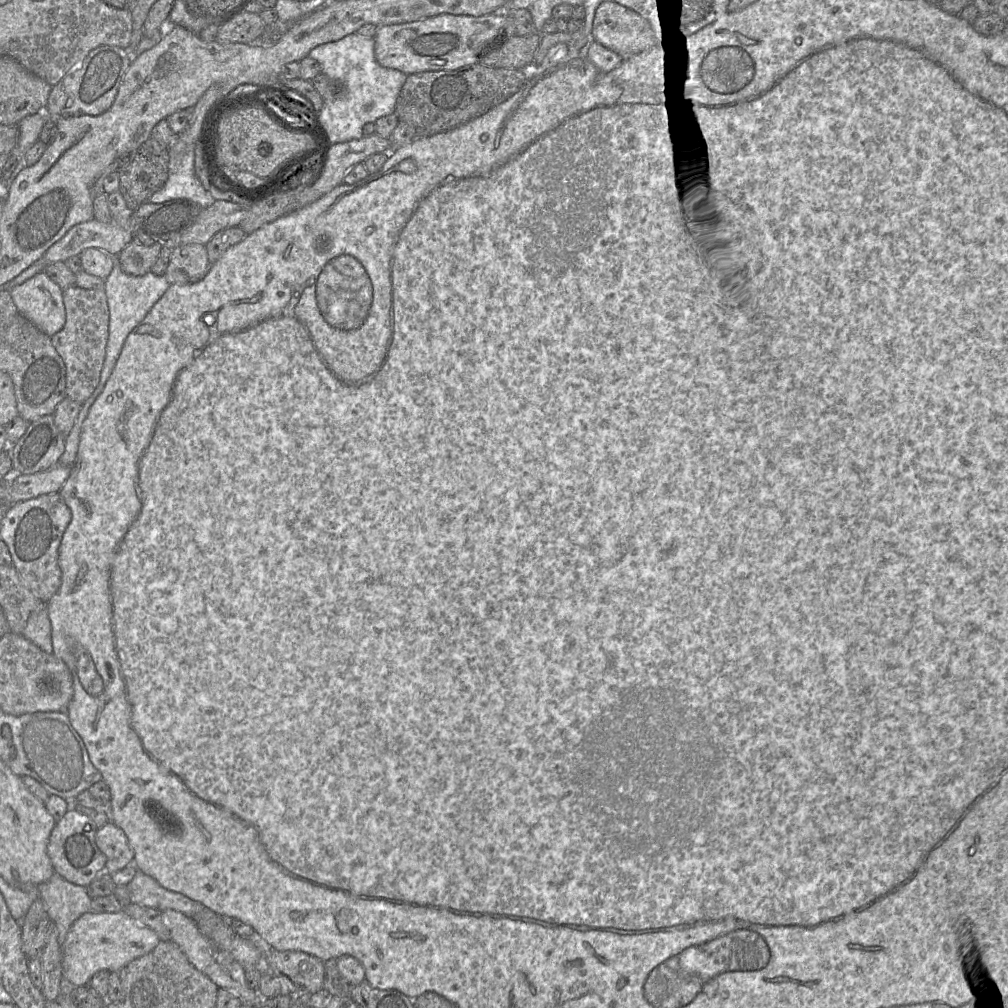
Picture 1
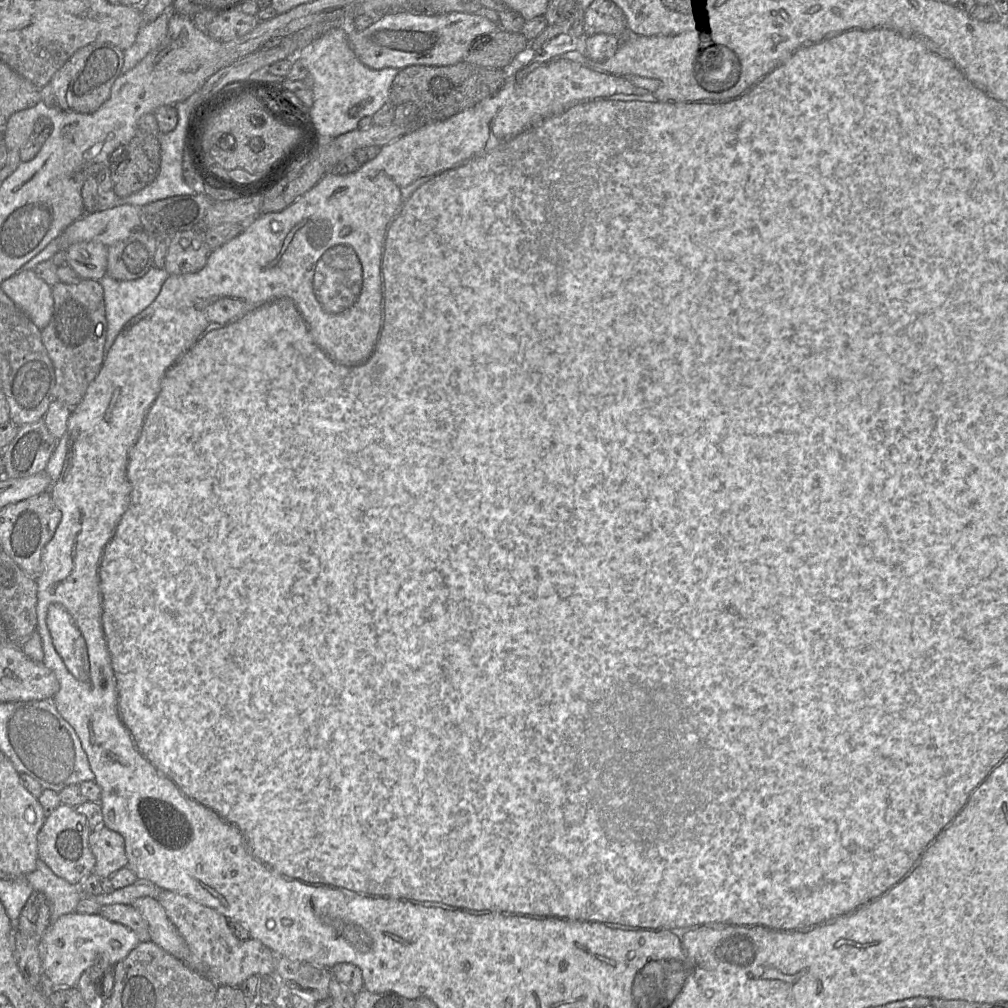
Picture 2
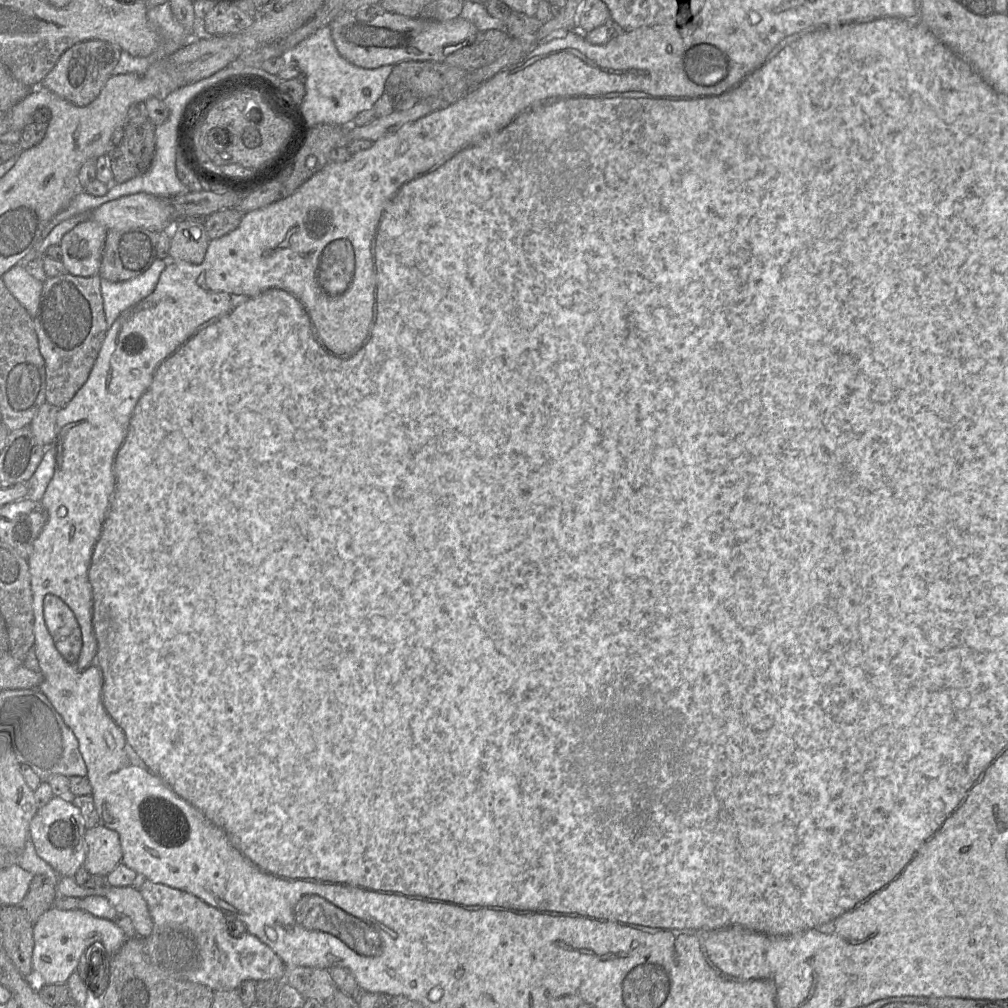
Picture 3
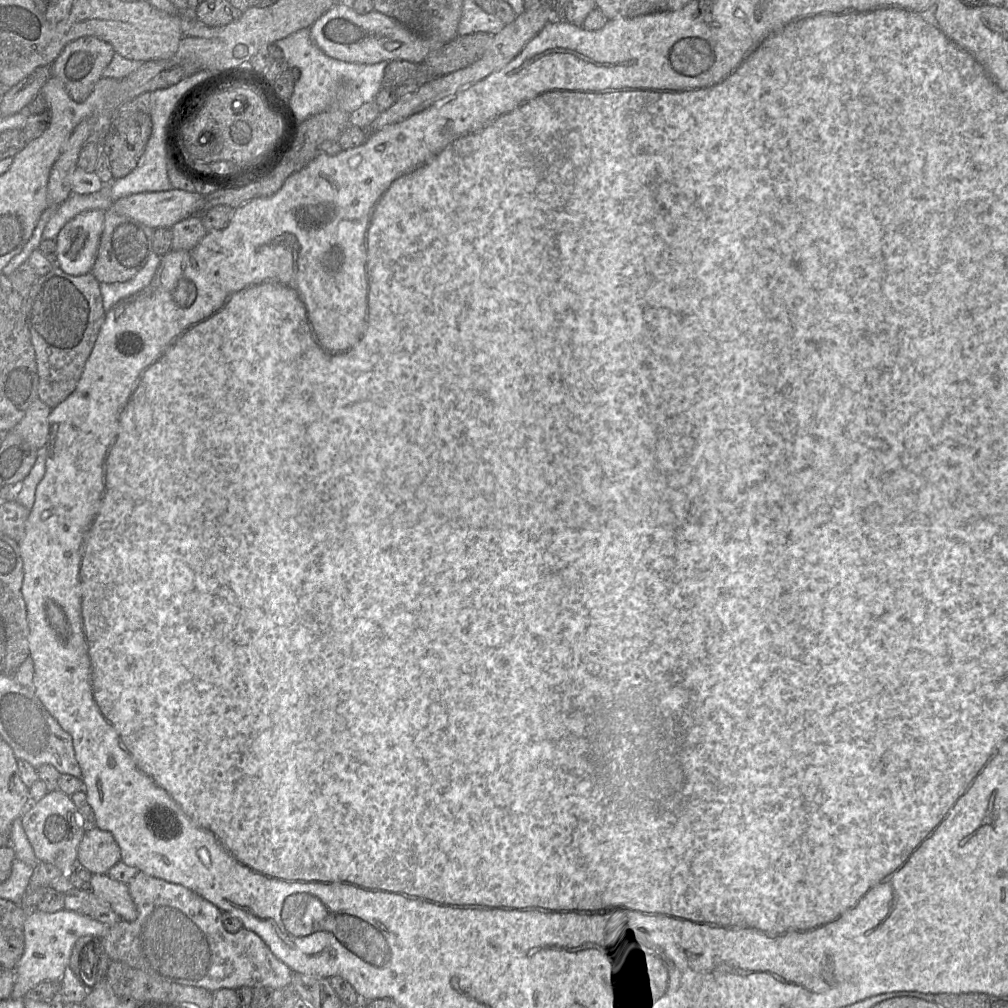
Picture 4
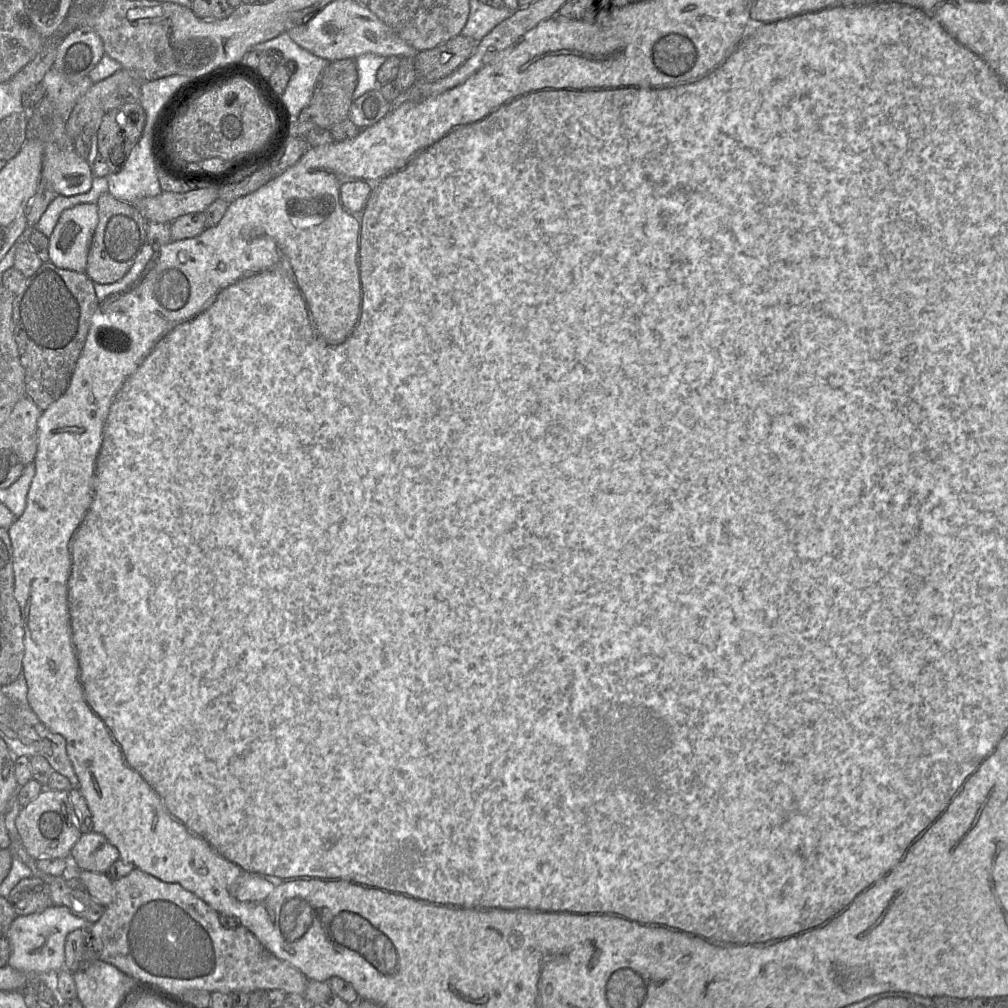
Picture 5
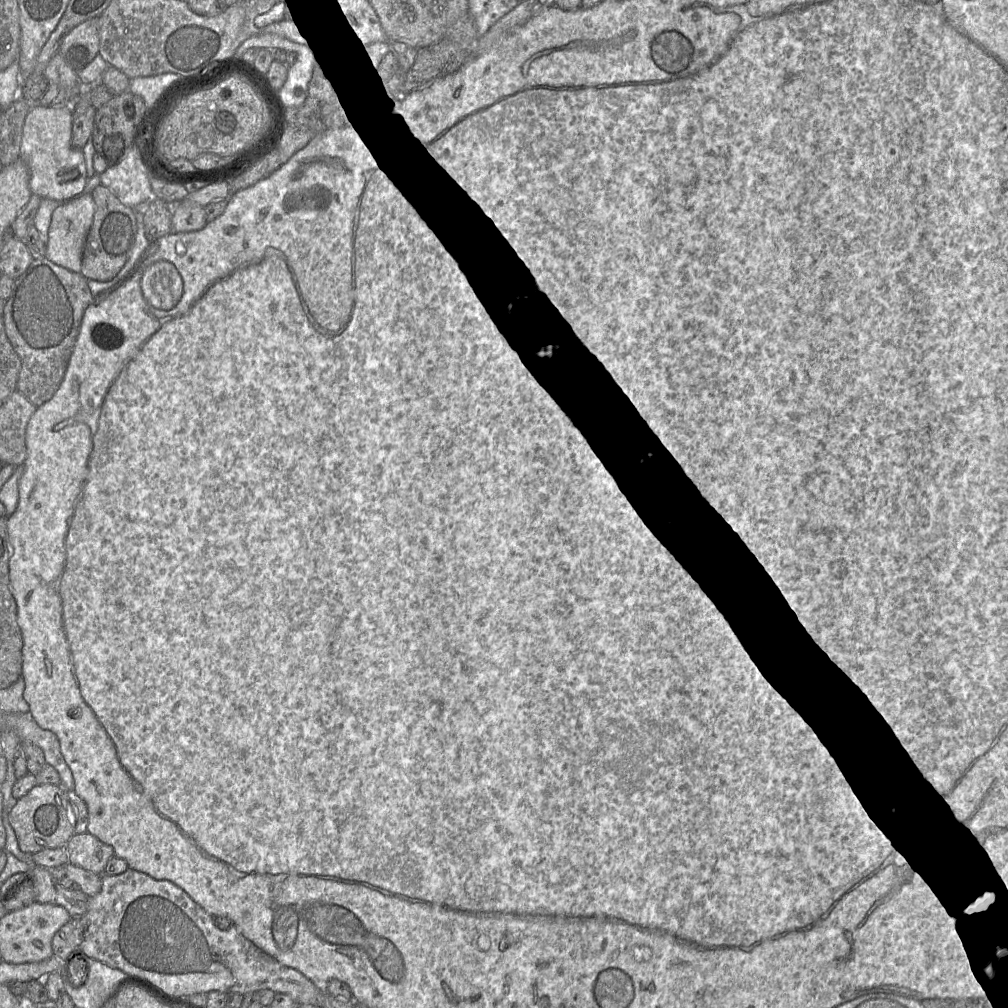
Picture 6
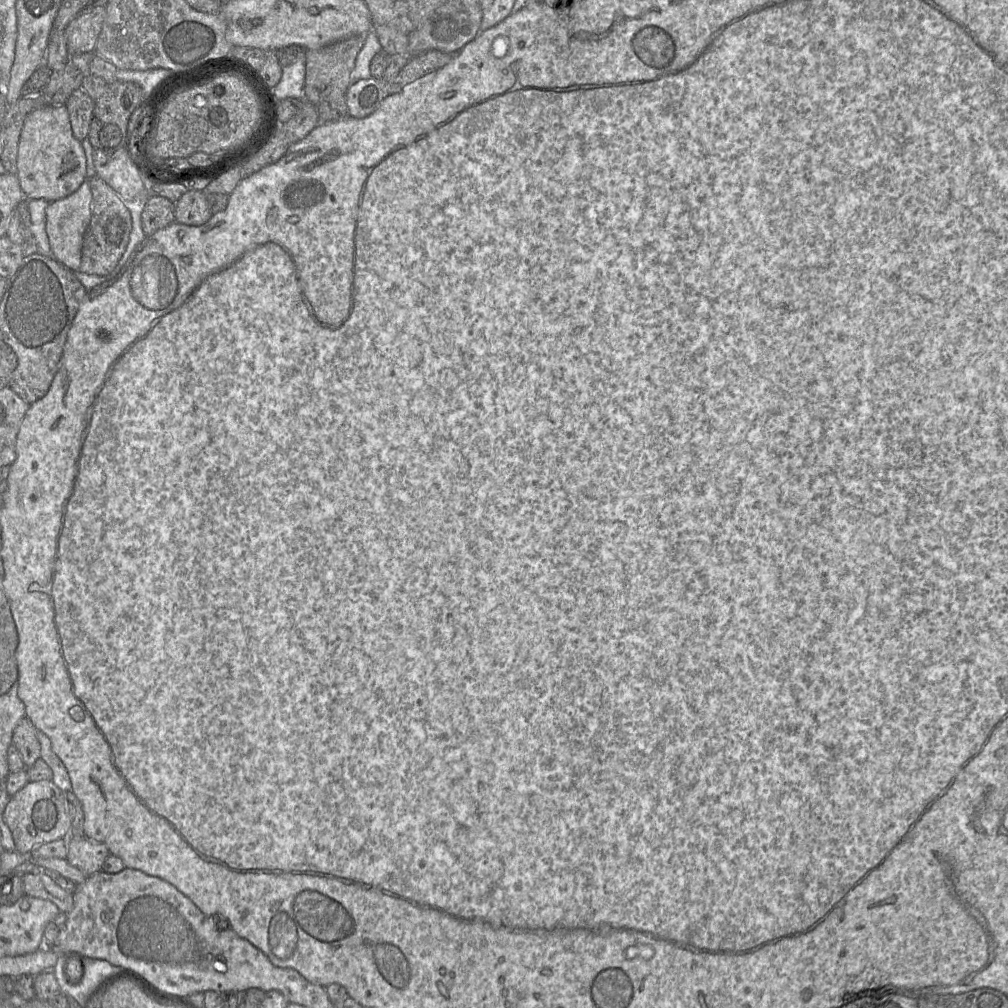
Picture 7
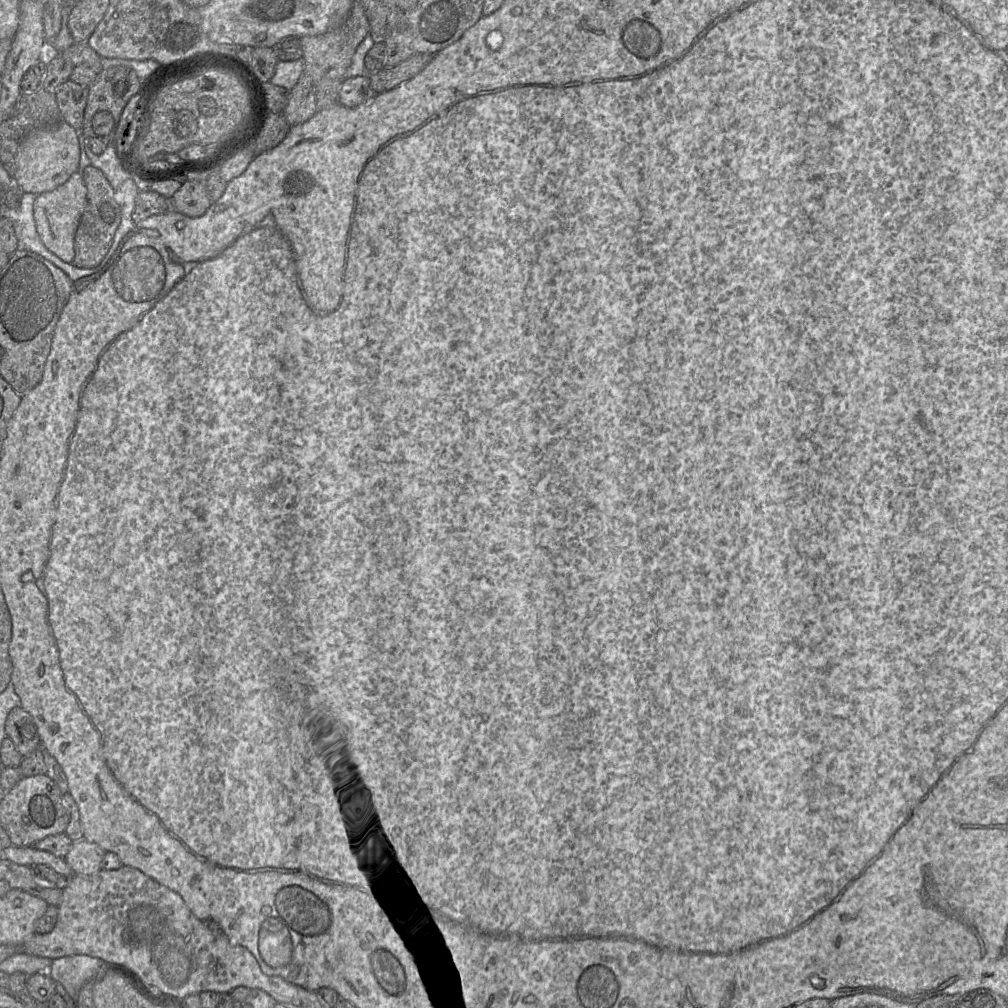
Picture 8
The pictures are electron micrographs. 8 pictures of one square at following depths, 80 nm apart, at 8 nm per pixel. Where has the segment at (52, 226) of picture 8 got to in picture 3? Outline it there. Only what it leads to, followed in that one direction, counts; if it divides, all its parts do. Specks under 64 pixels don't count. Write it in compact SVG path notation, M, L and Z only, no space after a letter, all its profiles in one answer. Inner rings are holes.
M91 219L67 232L59 244L67 272L78 277L98 275L106 235L106 228Z

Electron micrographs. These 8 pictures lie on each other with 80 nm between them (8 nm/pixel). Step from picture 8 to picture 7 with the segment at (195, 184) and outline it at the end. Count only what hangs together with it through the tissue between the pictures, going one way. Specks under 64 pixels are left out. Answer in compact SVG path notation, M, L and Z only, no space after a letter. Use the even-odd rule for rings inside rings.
M188 190L175 203L176 222L192 226L205 224L212 216L204 191Z

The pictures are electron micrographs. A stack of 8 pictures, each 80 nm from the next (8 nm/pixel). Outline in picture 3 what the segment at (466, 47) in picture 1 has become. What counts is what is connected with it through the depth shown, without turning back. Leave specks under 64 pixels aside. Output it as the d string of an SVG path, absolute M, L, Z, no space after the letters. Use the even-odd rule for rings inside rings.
M381 11L370 21L358 20L354 13L340 12L328 25L338 52L350 63L365 69L396 65L407 61L444 62L457 49L472 43L479 33L477 27L458 17L449 21L410 18Z

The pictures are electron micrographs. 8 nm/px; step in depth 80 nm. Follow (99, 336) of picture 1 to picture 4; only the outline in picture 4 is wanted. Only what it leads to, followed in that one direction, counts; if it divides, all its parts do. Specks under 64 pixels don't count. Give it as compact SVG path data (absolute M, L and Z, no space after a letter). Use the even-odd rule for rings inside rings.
M56 267L32 283L28 294L22 298L25 321L36 356L39 375L38 399L52 409L75 390L105 320L106 313L99 285L99 281L91 273L72 276Z

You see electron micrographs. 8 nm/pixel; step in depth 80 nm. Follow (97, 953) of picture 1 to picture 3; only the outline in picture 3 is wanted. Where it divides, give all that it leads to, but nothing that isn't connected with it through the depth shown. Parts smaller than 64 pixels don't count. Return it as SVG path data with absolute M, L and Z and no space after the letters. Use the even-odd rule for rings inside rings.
M51 907L33 924L33 939L34 980L42 984L66 984L69 976L76 971L82 954L93 943L101 943L111 957L129 938L121 928L107 919L80 909L60 910Z

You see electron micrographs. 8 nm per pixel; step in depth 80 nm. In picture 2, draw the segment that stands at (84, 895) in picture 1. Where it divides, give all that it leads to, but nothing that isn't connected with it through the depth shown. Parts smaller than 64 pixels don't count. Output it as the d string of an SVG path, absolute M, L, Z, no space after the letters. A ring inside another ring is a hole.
M42 860L36 862L36 869L26 879L35 891L46 895L51 907L51 923L62 915L76 912L81 900L81 889L57 876Z

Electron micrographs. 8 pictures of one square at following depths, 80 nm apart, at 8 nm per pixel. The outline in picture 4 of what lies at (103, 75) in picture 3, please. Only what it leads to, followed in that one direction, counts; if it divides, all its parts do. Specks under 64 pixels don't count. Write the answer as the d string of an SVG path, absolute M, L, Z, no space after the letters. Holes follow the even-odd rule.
M83 36L69 42L51 65L51 76L62 81L69 96L78 103L84 102L95 84L102 78L103 71L111 62L113 46L95 36Z

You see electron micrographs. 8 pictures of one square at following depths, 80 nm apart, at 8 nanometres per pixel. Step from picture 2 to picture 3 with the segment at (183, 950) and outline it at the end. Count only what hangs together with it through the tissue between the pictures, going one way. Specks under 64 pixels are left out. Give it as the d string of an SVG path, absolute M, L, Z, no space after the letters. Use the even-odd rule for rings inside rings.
M104 886L104 897L115 909L128 916L140 938L148 937L153 929L153 920L146 901L134 886Z

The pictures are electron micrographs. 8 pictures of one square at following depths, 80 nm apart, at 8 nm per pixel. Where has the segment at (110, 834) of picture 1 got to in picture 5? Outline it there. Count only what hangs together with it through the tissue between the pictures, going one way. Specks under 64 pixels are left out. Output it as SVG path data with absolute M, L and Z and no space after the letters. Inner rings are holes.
M94 831L82 833L70 852L73 870L106 874L118 859L118 849L105 836Z

